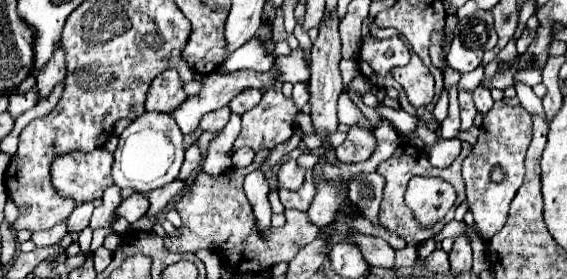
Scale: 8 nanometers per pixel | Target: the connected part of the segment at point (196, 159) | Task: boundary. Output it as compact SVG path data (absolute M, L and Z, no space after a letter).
M194 144L188 148L185 152L183 168L181 168L181 172L179 172L179 178L183 178L183 180L191 178L193 170L197 170L197 168L201 166L202 160L203 154L197 144Z

